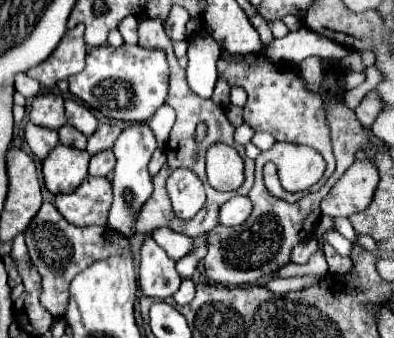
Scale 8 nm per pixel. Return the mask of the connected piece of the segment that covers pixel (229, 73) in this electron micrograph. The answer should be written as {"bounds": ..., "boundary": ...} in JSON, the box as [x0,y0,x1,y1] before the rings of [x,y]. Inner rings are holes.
{"bounds":[218,60,336,202],"boundary":[[[218,60],[218,72],[224,74],[230,84],[242,86],[248,92],[248,102],[244,106],[244,122],[248,122],[256,132],[270,132],[270,134],[274,134],[274,138],[278,138],[278,142],[308,144],[308,146],[316,148],[326,158],[327,166],[322,180],[318,184],[314,184],[308,192],[289,193],[283,190],[280,180],[278,180],[275,165],[267,165],[263,169],[266,188],[276,198],[286,200],[286,202],[298,202],[306,194],[320,190],[322,184],[332,176],[332,172],[336,168],[336,158],[334,158],[334,152],[332,152],[332,146],[330,146],[330,128],[328,128],[328,122],[326,122],[326,110],[324,110],[322,98],[318,94],[308,92],[304,88],[304,80],[300,78],[300,74],[296,74],[290,68],[280,70],[280,68],[274,68],[266,62],[262,62],[258,66],[246,66],[244,62]]]}

